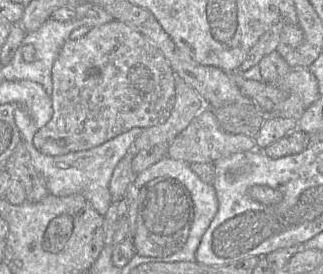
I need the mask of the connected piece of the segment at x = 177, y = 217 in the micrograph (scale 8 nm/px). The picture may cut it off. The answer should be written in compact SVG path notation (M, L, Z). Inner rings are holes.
M158 177L138 190L137 225L132 238L135 252L145 257L167 257L186 243L194 223L194 204L175 179Z

